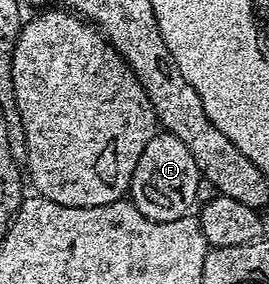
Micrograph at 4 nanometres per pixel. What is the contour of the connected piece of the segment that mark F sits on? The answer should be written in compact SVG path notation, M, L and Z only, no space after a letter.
M157 132L149 144L145 144L141 160L137 160L137 168L131 177L129 198L145 217L154 222L186 218L196 209L200 181L201 175L197 160L193 160L193 152L189 152L189 148L185 148L177 136Z

